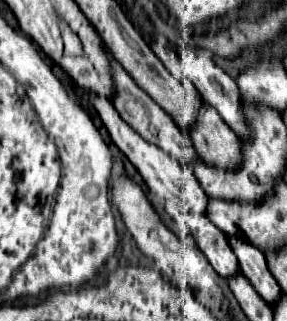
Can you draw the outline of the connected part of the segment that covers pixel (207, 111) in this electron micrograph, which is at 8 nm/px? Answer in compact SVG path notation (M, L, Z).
M200 105L198 121L190 127L190 139L196 153L214 167L236 167L240 161L238 137L212 105Z

